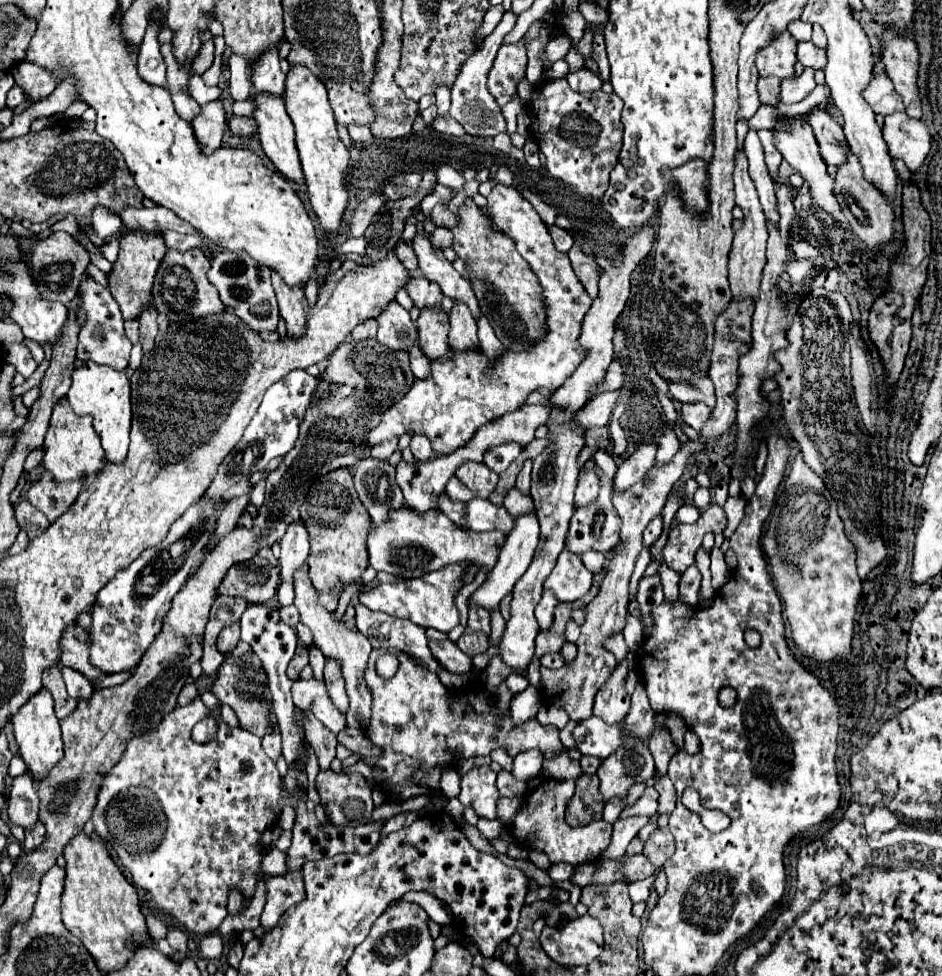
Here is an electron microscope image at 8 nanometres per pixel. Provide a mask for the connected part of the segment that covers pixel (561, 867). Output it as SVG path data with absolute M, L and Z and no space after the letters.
M554 862L554 864L550 864L550 868L548 868L548 876L550 876L552 880L556 880L556 882L568 880L568 878L572 876L572 872L574 872L574 866L564 864L564 862Z

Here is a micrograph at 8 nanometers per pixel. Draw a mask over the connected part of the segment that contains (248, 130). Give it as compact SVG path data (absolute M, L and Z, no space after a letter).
M232 116L230 120L228 120L228 128L230 128L230 132L232 134L238 134L238 136L252 136L252 134L256 134L256 122L254 122L254 118L238 118L238 116Z

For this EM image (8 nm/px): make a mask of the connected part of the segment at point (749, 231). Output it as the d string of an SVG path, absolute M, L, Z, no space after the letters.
M744 152L736 154L736 168L734 168L734 186L736 186L736 206L744 214L744 224L742 228L734 234L734 242L730 248L730 262L728 262L728 272L730 272L730 288L734 298L758 298L760 292L760 274L766 264L766 240L768 240L768 230L766 230L766 218L762 212L762 206L758 202L756 188L752 184L752 178L748 176L748 162Z

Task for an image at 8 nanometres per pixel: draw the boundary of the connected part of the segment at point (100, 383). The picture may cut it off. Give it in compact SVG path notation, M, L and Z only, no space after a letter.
M84 362L72 372L72 386L66 394L66 400L76 410L76 414L90 414L94 418L94 430L102 440L108 462L124 462L128 452L128 434L132 420L130 406L130 380L126 372L116 372L108 366L96 362Z

